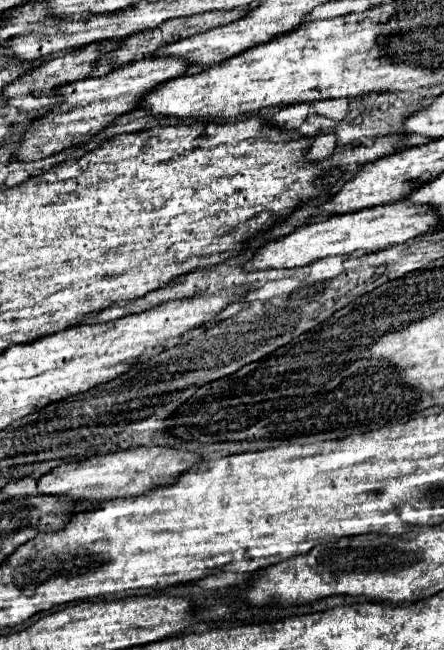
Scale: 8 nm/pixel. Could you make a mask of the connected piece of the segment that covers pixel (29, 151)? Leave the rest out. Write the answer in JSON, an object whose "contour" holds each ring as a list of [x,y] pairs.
{"contour":[[[148,56],[148,58],[142,58],[138,62],[126,64],[122,68],[114,68],[108,72],[108,76],[86,78],[86,80],[72,82],[72,84],[58,88],[56,96],[64,98],[58,104],[60,108],[56,106],[56,110],[48,112],[48,116],[34,122],[34,126],[28,130],[28,138],[22,142],[22,146],[18,150],[20,160],[22,162],[40,160],[40,158],[58,154],[66,148],[90,142],[98,132],[112,126],[112,122],[116,118],[140,108],[142,98],[146,94],[150,94],[150,90],[154,90],[162,82],[168,82],[168,80],[174,80],[178,76],[188,74],[188,70],[190,70],[190,62],[186,62],[186,58]]]}

